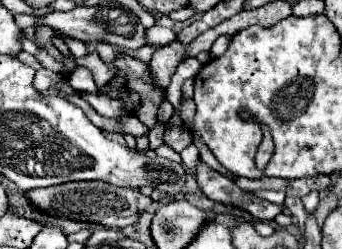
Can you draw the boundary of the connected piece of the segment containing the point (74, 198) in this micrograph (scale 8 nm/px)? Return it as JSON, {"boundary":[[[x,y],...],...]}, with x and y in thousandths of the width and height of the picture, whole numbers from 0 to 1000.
{"boundary":[[[216,727],[216,735],[158,743],[140,759],[94,759],[76,767],[76,791],[105,831],[117,831],[146,863],[181,863],[222,888],[269,888],[287,904],[310,904],[322,920],[363,920],[374,904],[392,904],[404,871],[444,823],[444,799],[421,791],[398,759],[357,759],[298,727]]]}

